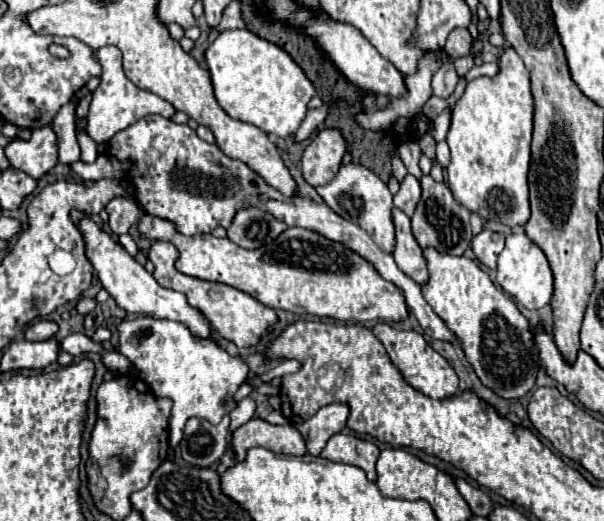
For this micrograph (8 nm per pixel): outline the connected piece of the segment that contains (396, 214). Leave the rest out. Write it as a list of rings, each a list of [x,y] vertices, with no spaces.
[[[393,208],[393,224],[395,224],[395,234],[397,234],[393,258],[395,258],[397,266],[409,278],[413,278],[417,284],[425,284],[429,278],[427,276],[427,264],[421,256],[421,248],[417,246],[417,240],[411,234],[409,216],[403,210]]]

